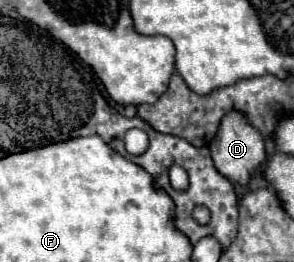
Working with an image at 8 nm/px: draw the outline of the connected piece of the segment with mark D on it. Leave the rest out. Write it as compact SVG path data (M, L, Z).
M238 110L226 112L226 116L220 120L220 128L218 128L214 140L210 142L210 152L212 152L212 160L214 160L214 166L218 168L218 172L224 174L228 180L240 182L240 184L246 184L250 174L254 170L258 170L266 158L264 136L254 126L250 126L246 116Z

